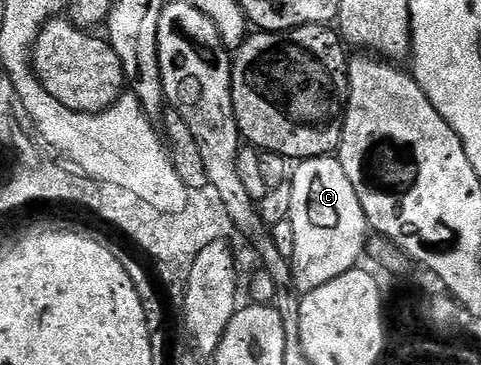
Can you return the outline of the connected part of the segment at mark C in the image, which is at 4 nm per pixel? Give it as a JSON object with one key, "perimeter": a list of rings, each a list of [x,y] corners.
{"perimeter":[[[320,155],[314,159],[302,159],[292,168],[291,178],[291,209],[288,219],[295,233],[295,253],[291,264],[293,281],[299,292],[314,291],[319,285],[327,285],[327,281],[335,281],[343,273],[354,270],[357,263],[367,251],[367,240],[371,228],[363,213],[363,205],[359,205],[359,197],[347,173],[343,173],[343,165],[333,155]]]}

